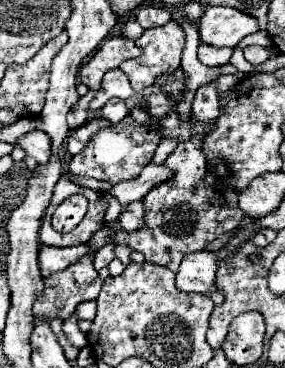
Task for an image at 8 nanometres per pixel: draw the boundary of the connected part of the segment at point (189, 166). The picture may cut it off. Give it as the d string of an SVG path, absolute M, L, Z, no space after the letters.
M217 79L211 83L201 85L195 91L193 99L193 121L195 131L193 137L185 143L179 143L175 151L167 157L165 167L173 171L173 177L169 181L163 181L155 185L143 199L145 205L145 227L135 233L113 233L113 243L125 243L135 251L141 251L145 255L145 261L163 265L171 269L173 273L179 271L179 263L183 255L205 251L209 243L213 243L221 233L227 233L241 225L243 211L227 207L227 201L223 195L219 195L215 189L205 187L205 175L207 175L207 161L201 153L199 141L201 137L213 127L213 121L219 117L219 95L217 95Z

